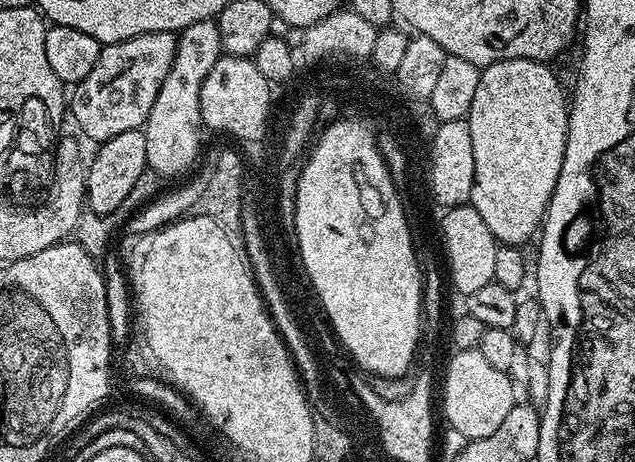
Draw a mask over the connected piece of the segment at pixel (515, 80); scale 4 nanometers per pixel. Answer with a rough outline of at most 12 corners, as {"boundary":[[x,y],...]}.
{"boundary":[[547,62],[483,67],[470,204],[497,243],[541,229],[570,102]]}

